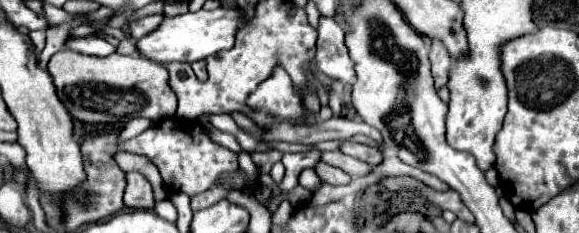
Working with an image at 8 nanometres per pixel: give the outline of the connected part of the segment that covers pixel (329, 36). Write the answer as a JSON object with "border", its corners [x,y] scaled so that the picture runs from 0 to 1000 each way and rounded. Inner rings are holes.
{"border":[[[554,77],[551,94],[544,266],[547,292],[572,343],[582,343],[589,361],[610,361],[610,258],[603,249],[603,223],[596,206],[596,146],[589,120],[582,120],[582,94],[575,77]]]}

